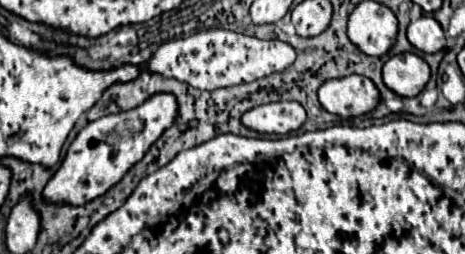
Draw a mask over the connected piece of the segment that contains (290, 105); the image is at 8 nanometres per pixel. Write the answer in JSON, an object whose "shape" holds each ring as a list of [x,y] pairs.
{"shape":[[[270,102],[256,106],[242,114],[242,124],[258,134],[290,134],[296,132],[304,120],[306,112],[300,102]]]}

